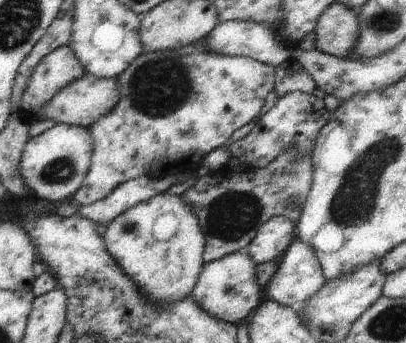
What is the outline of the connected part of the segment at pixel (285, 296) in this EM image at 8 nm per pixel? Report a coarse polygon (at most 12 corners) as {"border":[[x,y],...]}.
{"border":[[296,237],[265,298],[303,305],[325,282],[314,249]]}

